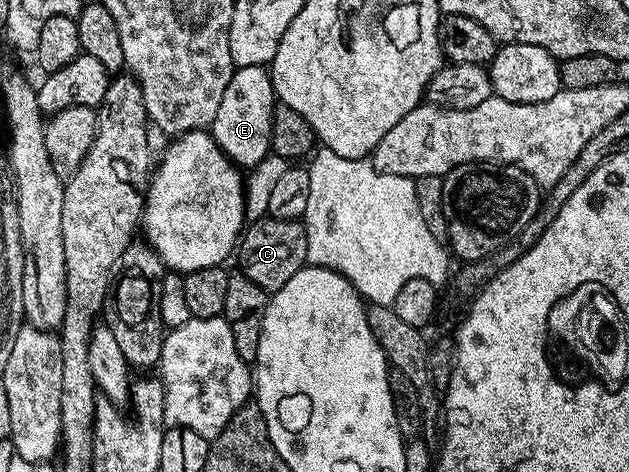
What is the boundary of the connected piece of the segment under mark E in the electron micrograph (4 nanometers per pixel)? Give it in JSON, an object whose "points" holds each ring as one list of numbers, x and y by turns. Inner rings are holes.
{"points":[[255,64,236,68,230,78,230,86,222,94,218,114,212,119,210,135,224,155,233,164,244,170,251,170,262,162,274,144,274,115,272,107,277,107,276,92,272,88,272,78,267,67]]}

